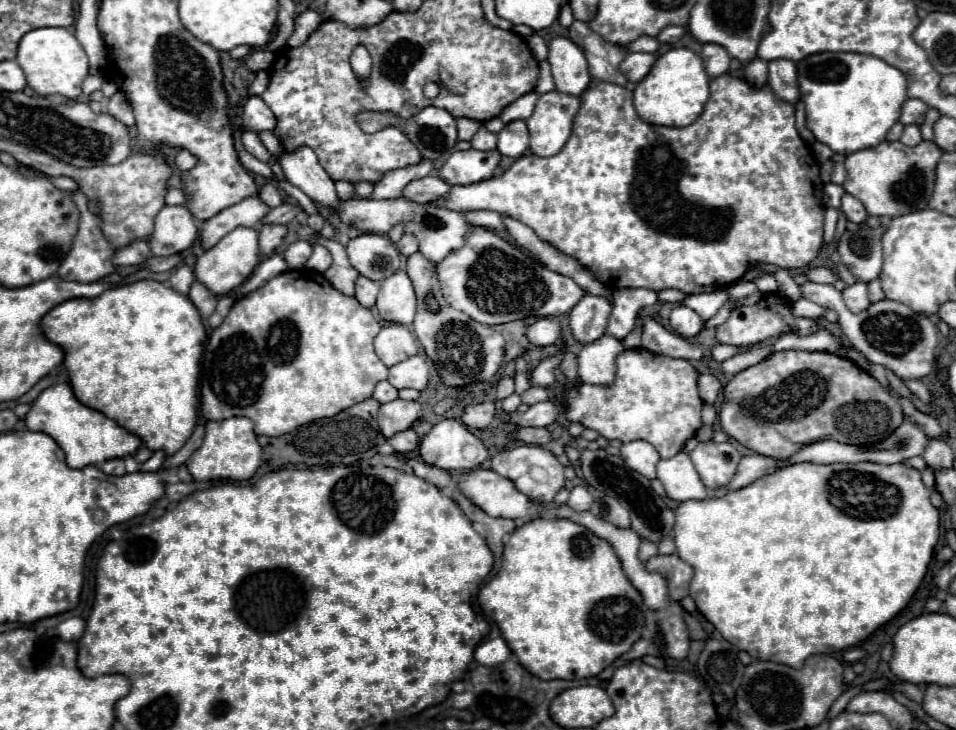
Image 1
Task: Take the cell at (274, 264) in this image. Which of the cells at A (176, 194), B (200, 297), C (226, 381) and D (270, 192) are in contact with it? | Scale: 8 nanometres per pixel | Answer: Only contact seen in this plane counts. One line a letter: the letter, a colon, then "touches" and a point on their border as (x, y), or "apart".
A: apart
B: apart
C: touches (265, 282)
D: apart

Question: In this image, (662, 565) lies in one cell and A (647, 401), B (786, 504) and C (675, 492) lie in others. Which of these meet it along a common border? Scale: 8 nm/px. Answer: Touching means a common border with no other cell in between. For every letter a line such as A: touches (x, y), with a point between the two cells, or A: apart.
A: apart
B: touches (690, 566)
C: apart

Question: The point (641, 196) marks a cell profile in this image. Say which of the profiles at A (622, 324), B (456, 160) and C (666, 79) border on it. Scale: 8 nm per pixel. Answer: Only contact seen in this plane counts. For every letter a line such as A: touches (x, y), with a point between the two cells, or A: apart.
A: touches (636, 287)
B: touches (478, 181)
C: touches (670, 126)

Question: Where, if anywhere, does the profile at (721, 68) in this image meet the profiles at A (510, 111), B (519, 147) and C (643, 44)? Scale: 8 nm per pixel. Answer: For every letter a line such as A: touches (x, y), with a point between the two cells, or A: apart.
A: apart
B: apart
C: apart

